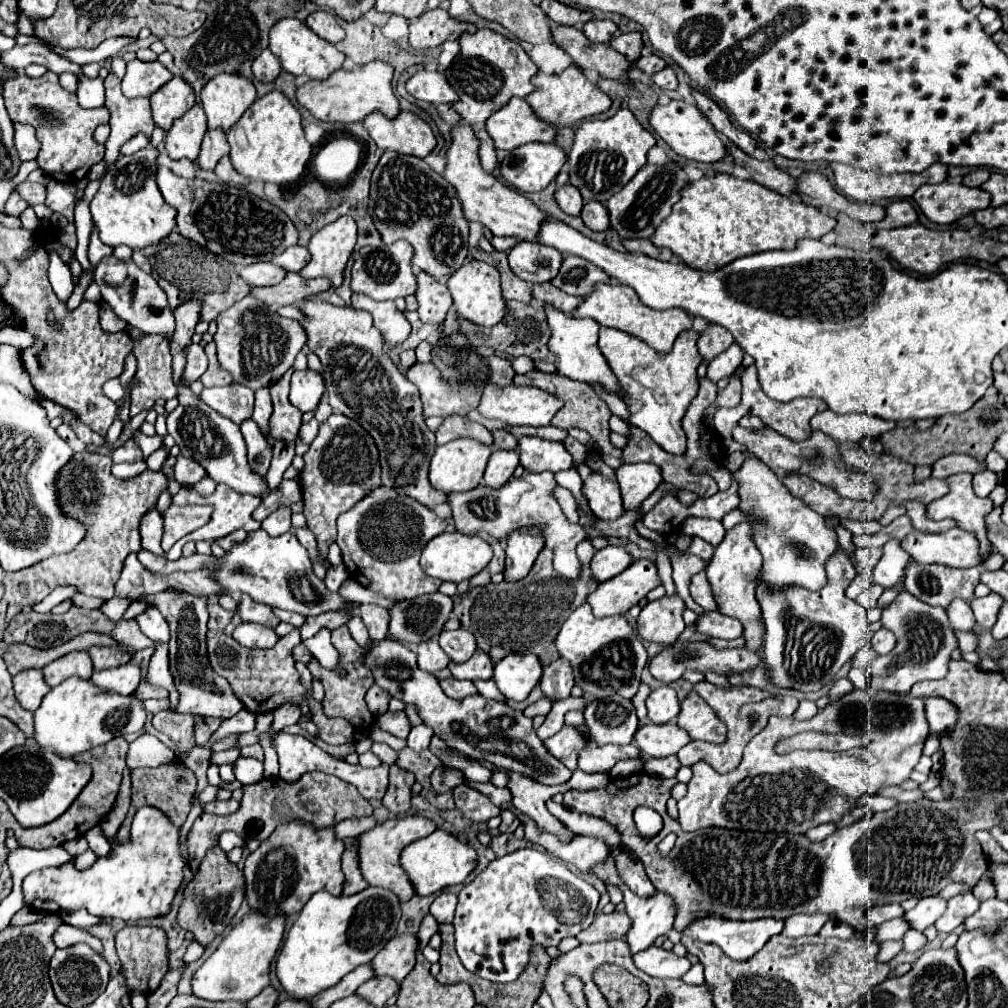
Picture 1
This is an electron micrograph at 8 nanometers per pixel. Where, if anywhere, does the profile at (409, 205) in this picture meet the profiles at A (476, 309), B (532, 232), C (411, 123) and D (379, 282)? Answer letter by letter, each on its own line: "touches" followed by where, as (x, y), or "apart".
A: touches (455, 271)
B: touches (457, 196)
C: touches (404, 155)
D: touches (413, 250)

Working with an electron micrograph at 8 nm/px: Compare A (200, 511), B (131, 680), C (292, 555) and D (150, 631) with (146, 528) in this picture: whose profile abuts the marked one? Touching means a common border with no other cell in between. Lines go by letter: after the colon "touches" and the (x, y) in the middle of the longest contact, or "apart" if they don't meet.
A: touches (163, 532)
B: apart
C: touches (152, 552)
D: apart

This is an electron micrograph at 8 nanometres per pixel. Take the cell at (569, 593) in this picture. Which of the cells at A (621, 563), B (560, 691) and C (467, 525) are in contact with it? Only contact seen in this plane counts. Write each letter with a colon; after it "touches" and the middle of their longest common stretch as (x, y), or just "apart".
A: touches (591, 569)
B: touches (551, 662)
C: touches (578, 559)

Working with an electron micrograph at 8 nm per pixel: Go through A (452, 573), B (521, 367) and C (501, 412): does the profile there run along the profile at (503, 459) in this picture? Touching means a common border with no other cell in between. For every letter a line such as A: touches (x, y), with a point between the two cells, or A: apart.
A: apart
B: apart
C: apart

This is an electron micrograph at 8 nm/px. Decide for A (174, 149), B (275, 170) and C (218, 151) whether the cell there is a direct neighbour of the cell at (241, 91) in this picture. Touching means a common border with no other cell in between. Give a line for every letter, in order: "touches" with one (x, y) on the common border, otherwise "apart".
A: touches (205, 114)
B: touches (242, 114)
C: touches (218, 127)

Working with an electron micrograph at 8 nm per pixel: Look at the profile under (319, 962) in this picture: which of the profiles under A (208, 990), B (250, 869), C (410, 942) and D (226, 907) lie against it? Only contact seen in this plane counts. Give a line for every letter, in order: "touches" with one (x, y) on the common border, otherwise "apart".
A: touches (280, 947)
B: touches (316, 892)
C: touches (383, 947)
D: apart

